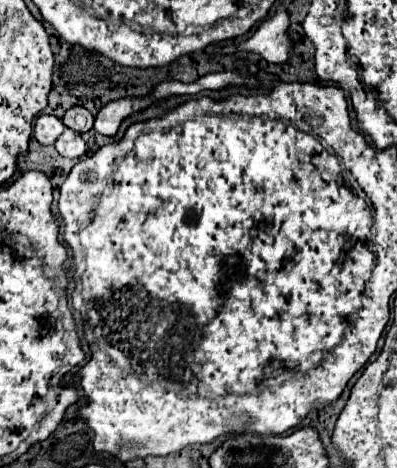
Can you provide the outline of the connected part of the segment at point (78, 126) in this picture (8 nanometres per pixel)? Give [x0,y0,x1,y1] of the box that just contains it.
[62,106,94,134]

